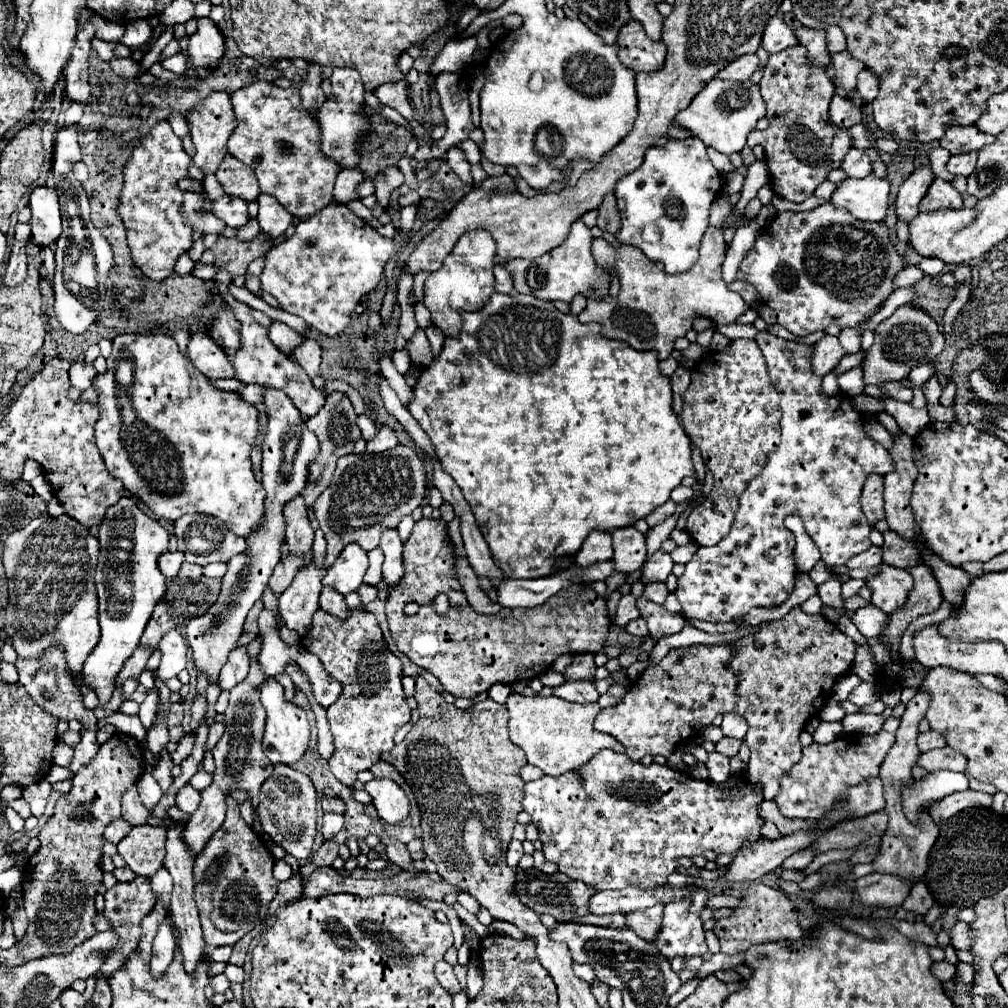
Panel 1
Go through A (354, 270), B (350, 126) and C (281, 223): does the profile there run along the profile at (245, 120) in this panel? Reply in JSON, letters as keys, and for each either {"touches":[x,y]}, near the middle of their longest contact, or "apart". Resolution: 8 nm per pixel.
{"A":{"touches":[320,210]},"B":{"touches":[320,146]},"C":{"touches":[279,202]}}

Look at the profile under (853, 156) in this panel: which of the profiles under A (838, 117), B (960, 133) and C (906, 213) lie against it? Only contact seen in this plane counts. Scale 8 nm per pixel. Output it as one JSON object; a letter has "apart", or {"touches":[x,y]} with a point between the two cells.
{"A":"apart","B":"apart","C":"apart"}

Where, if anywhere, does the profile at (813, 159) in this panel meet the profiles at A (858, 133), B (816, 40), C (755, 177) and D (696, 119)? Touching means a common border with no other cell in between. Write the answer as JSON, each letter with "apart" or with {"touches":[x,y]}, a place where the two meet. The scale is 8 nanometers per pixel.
{"A":{"touches":[850,137]},"B":{"touches":[807,59]},"C":{"touches":[768,170]},"D":{"touches":[763,99]}}

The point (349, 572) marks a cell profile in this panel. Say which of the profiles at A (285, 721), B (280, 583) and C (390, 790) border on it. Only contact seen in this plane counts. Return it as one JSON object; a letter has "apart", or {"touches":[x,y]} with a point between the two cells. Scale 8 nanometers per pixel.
{"A":"apart","B":"apart","C":"apart"}

